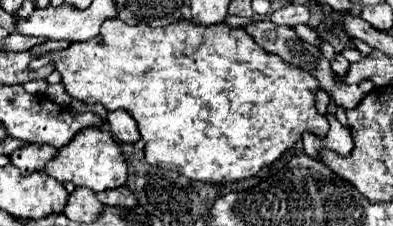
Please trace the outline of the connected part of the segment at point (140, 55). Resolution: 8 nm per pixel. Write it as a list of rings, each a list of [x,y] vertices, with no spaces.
[[[109,18],[103,22],[101,26],[101,34],[97,40],[89,40],[89,42],[71,42],[67,48],[59,50],[59,52],[51,52],[51,54],[43,54],[39,58],[33,58],[29,62],[29,68],[37,68],[43,66],[47,62],[53,62],[63,78],[63,86],[67,90],[67,94],[75,100],[81,100],[85,104],[103,104],[109,112],[113,110],[127,110],[135,122],[139,124],[139,132],[141,138],[145,140],[145,160],[153,166],[161,166],[167,170],[175,170],[191,180],[201,180],[201,182],[217,182],[217,184],[225,184],[225,182],[237,182],[237,180],[245,180],[255,176],[263,166],[273,164],[285,150],[289,150],[305,130],[313,132],[315,136],[325,136],[329,132],[329,122],[325,120],[325,116],[321,116],[315,108],[315,92],[319,88],[317,80],[305,72],[299,70],[291,64],[285,64],[283,60],[279,60],[279,56],[265,52],[263,48],[259,48],[255,44],[255,40],[243,30],[243,28],[233,28],[227,24],[211,24],[211,26],[199,26],[191,20],[177,20],[175,24],[169,24],[165,28],[147,28],[147,26],[127,26],[117,18]]]

